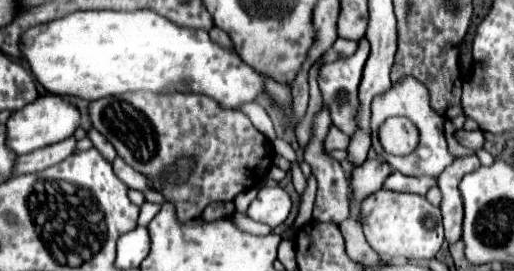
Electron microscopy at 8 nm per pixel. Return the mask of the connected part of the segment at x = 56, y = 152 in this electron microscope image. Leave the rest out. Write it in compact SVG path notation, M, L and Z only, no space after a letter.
M68 137L56 145L32 151L28 155L18 157L18 175L22 173L36 173L40 169L46 169L50 165L56 165L70 157L76 151L76 137Z

